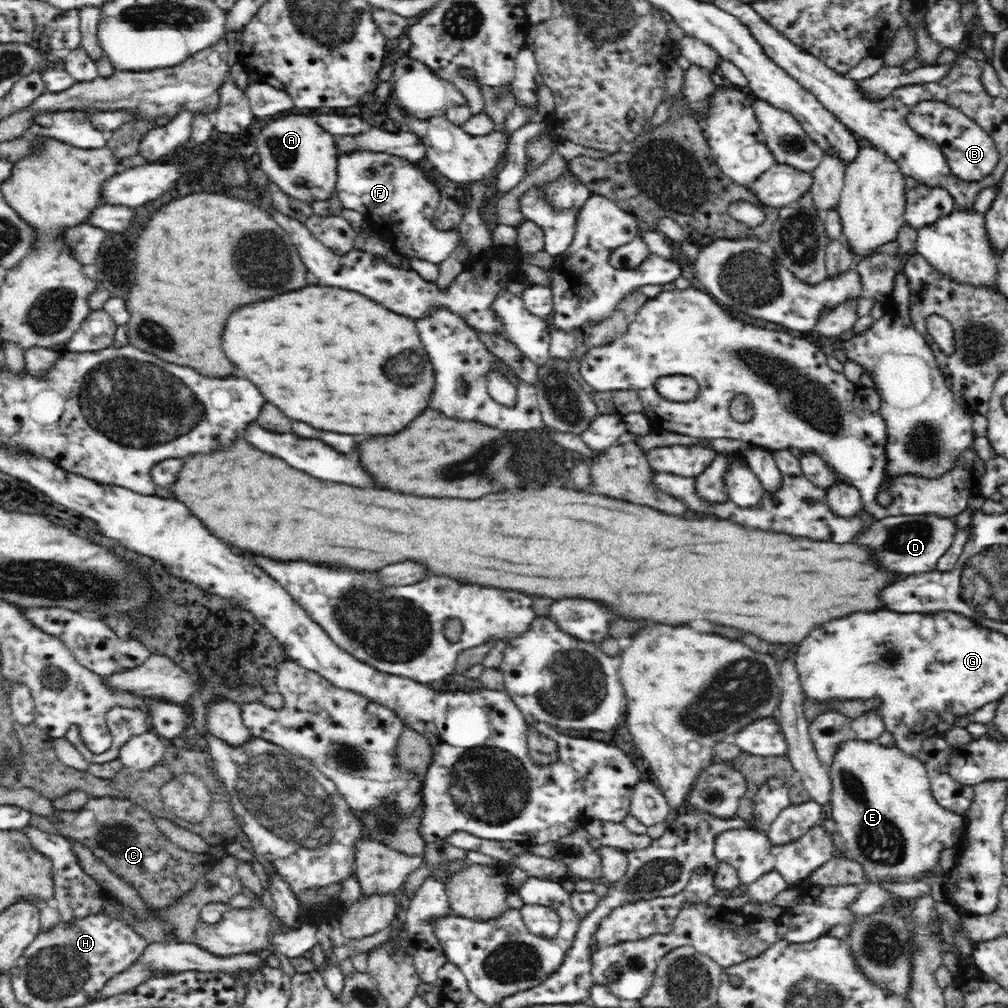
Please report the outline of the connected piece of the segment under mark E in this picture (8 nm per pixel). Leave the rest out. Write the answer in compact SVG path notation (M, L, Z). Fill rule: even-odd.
M854 738L839 745L828 770L832 786L832 816L837 831L848 844L848 851L851 852L849 859L859 862L864 867L866 876L872 883L886 876L931 882L931 895L937 914L949 918L953 924L961 922L962 914L948 903L944 894L943 875L932 876L929 873L938 868L941 852L953 846L964 833L963 815L946 810L936 802L926 768L918 756L910 755L895 745L893 748L886 748L879 744L878 740Z

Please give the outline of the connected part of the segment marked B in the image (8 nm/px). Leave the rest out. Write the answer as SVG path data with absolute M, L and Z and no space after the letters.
M932 100L916 103L908 113L907 123L917 135L941 146L952 174L962 180L978 182L992 174L999 164L999 152L994 139L975 120L945 102Z

